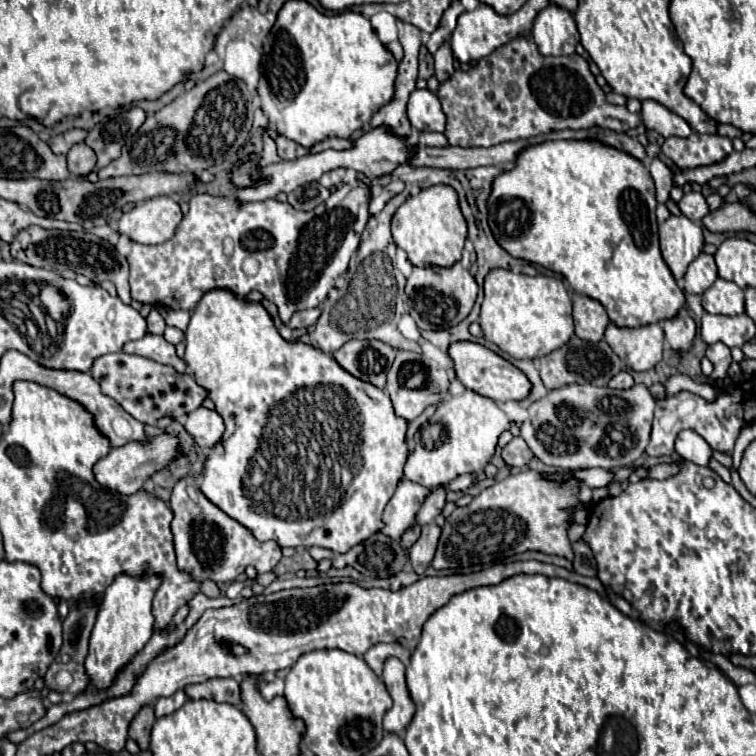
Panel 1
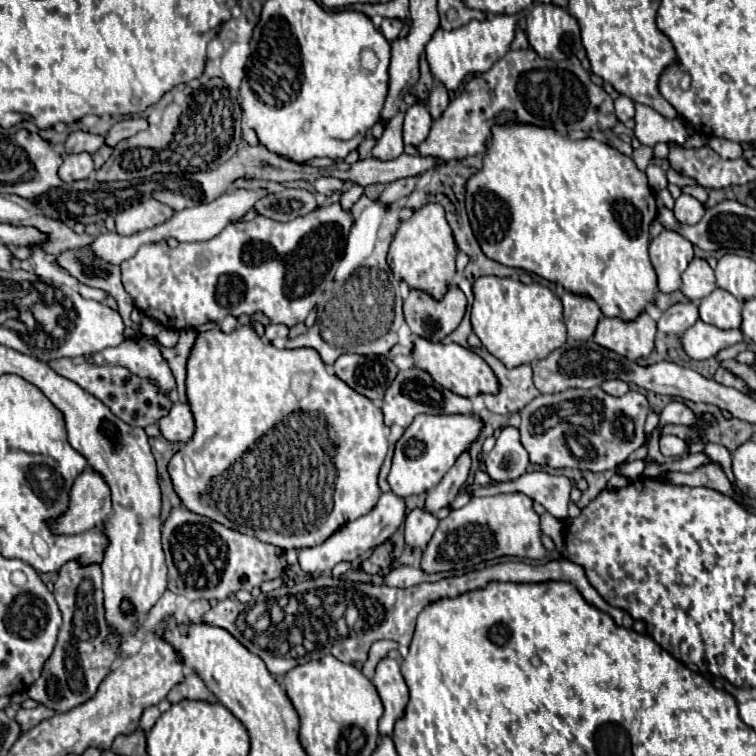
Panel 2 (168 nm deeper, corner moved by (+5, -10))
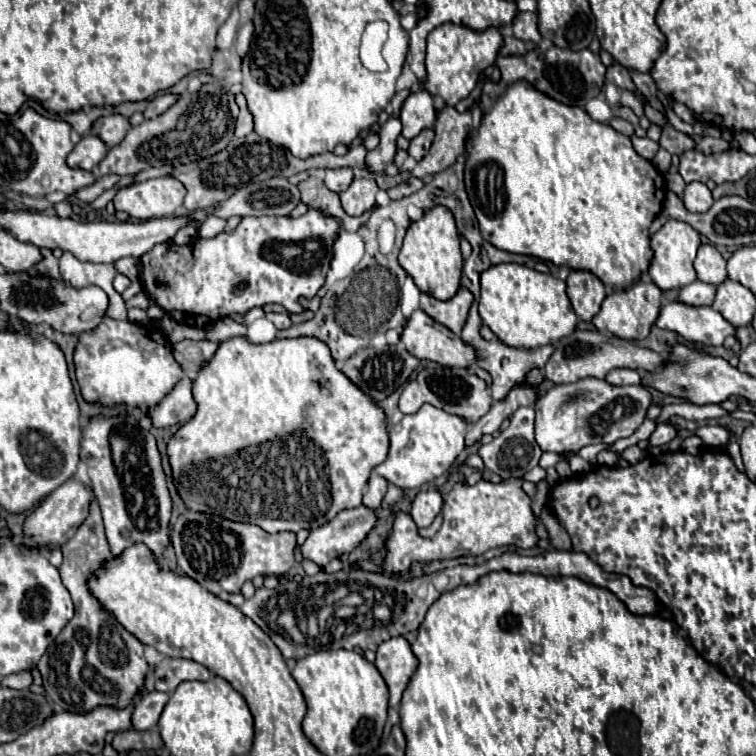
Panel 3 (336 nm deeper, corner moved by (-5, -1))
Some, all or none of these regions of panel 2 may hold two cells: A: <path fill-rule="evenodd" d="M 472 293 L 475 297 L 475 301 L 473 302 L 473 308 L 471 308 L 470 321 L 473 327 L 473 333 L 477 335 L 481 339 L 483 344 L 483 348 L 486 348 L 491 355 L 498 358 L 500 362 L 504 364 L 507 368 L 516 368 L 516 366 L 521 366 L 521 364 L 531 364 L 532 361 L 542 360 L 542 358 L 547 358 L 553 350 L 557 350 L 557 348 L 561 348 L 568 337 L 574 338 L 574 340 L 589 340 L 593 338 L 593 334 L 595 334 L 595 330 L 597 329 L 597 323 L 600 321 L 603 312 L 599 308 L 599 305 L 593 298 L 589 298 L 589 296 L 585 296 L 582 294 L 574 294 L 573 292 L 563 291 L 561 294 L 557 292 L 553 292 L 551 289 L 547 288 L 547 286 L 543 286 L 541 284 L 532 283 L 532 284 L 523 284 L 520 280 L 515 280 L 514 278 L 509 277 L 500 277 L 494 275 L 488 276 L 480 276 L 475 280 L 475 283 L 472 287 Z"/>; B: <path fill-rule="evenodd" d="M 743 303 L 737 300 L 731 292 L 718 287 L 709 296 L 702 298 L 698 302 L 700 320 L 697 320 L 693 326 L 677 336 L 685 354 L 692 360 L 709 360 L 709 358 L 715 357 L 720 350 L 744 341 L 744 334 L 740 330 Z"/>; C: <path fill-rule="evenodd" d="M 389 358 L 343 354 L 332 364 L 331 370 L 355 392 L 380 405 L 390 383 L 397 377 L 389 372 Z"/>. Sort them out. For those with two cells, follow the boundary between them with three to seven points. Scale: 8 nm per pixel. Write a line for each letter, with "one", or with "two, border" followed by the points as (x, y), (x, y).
A: two, border (560, 294), (562, 316), (568, 336)
B: two, border (700, 318), (702, 321), (723, 329), (739, 329)
C: one

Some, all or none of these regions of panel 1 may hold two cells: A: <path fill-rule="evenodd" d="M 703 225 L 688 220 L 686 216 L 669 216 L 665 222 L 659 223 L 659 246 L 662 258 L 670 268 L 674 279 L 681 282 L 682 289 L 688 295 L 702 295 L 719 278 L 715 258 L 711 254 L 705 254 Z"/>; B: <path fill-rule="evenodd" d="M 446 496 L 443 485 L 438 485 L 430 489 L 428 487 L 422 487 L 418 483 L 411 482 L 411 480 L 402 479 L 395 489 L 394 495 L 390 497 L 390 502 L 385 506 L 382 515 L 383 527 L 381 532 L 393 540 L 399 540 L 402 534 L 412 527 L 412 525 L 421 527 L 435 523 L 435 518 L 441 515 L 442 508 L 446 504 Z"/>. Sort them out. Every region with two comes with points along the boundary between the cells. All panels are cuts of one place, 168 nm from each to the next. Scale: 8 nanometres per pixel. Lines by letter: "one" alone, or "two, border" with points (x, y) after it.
A: two, border (702, 250), (687, 266), (681, 282)
B: two, border (431, 489), (422, 500), (421, 506), (414, 516), (413, 524)

